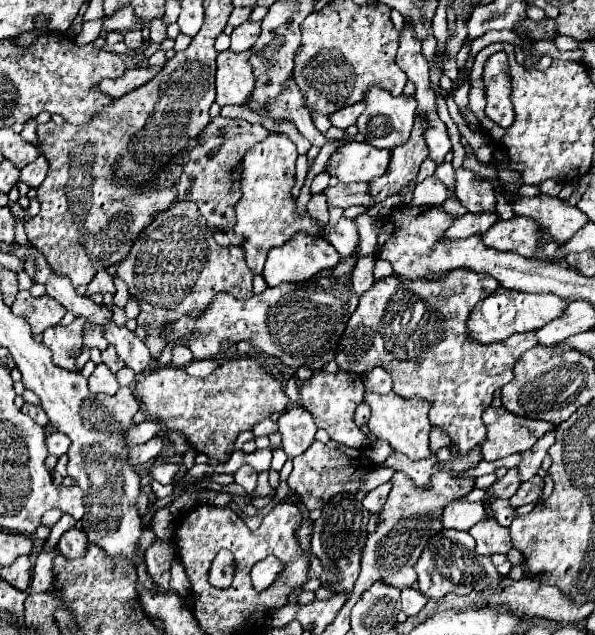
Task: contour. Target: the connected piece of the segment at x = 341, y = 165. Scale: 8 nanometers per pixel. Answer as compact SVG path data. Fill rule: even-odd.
M345 142L345 146L329 158L327 172L337 176L341 182L371 182L385 174L387 162L391 162L391 150L381 150L367 142Z

